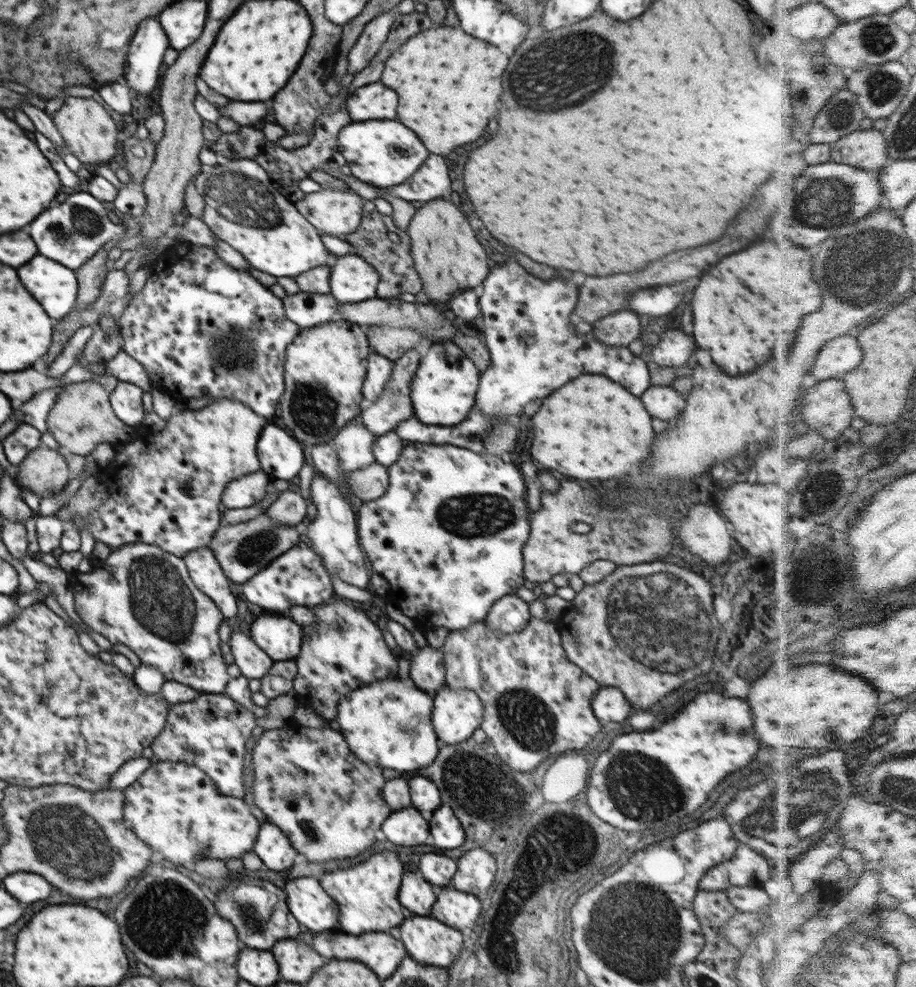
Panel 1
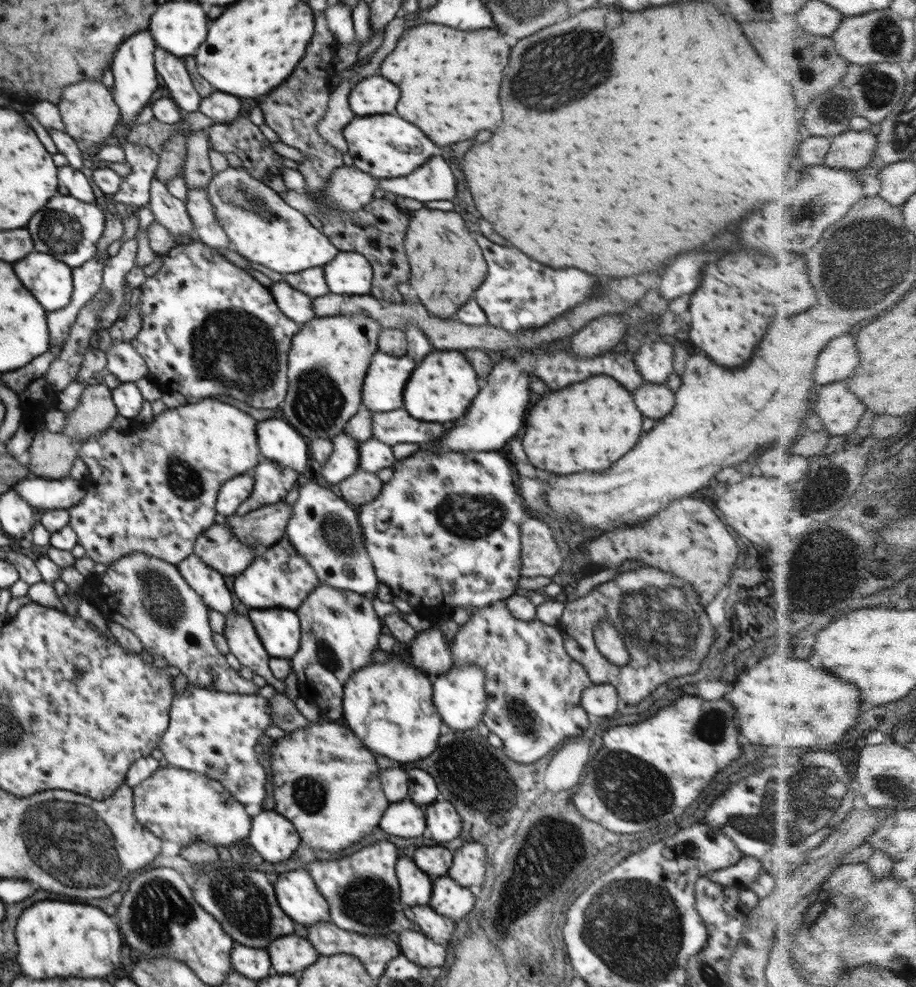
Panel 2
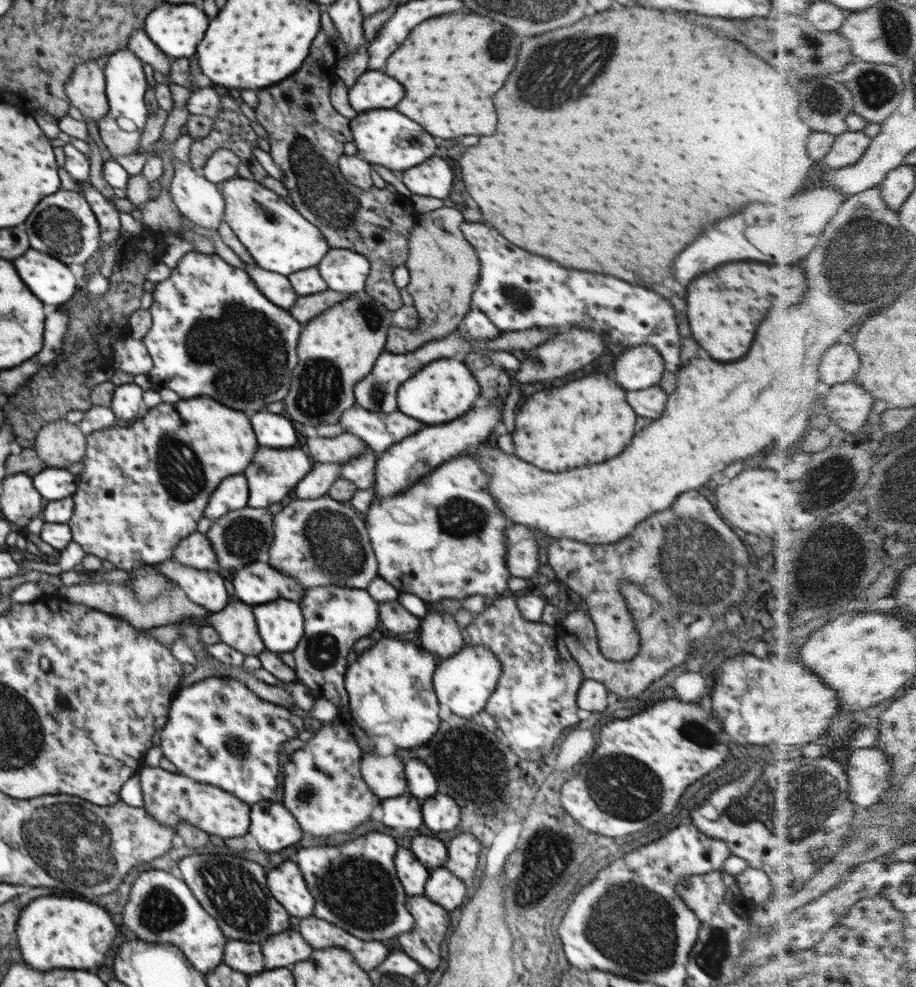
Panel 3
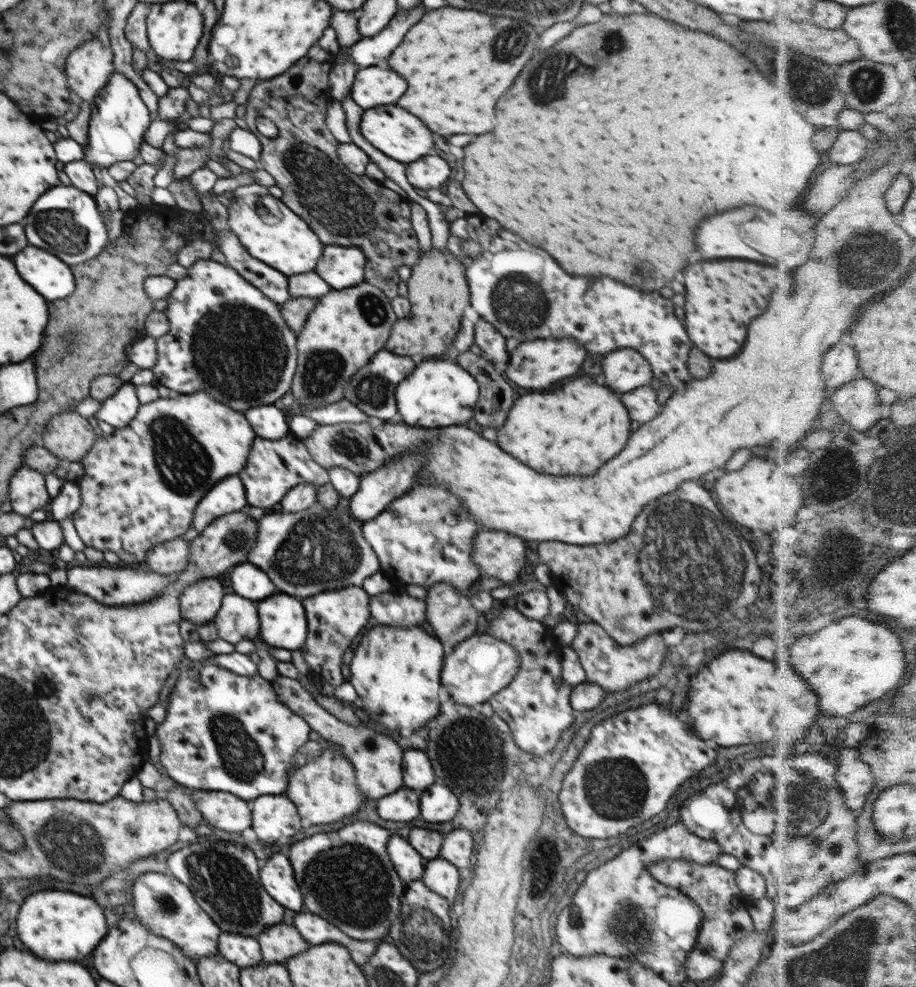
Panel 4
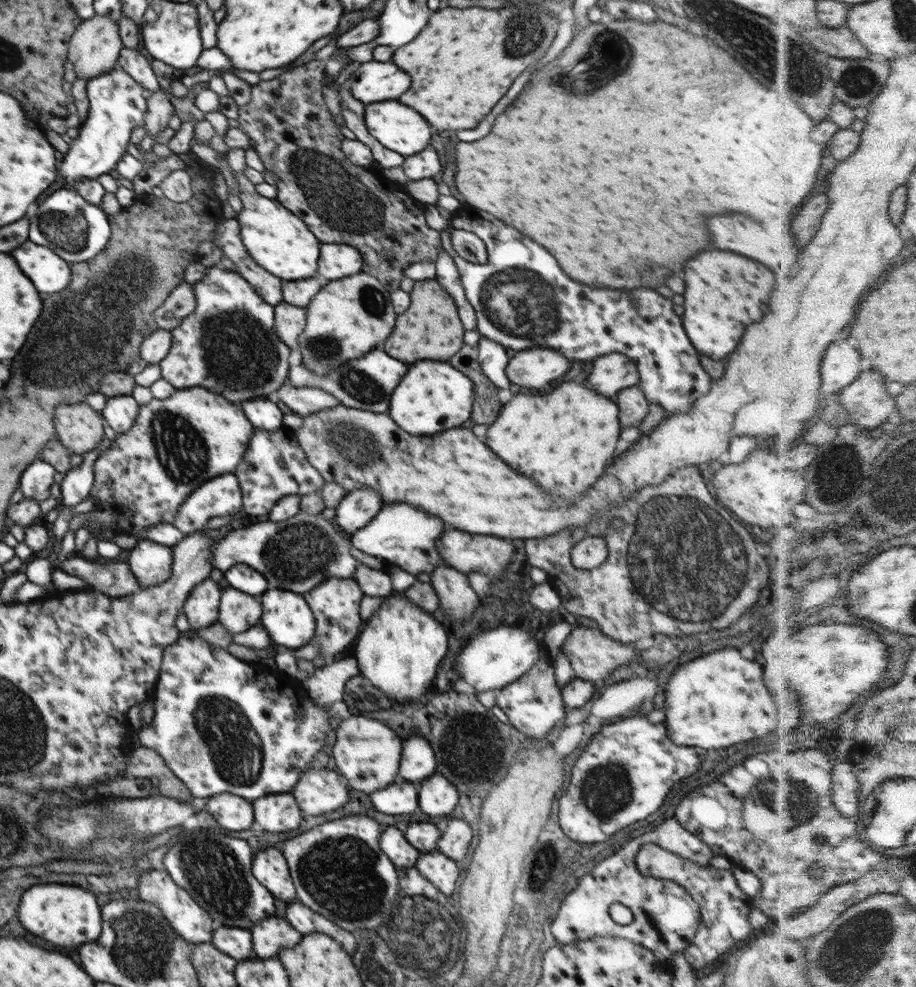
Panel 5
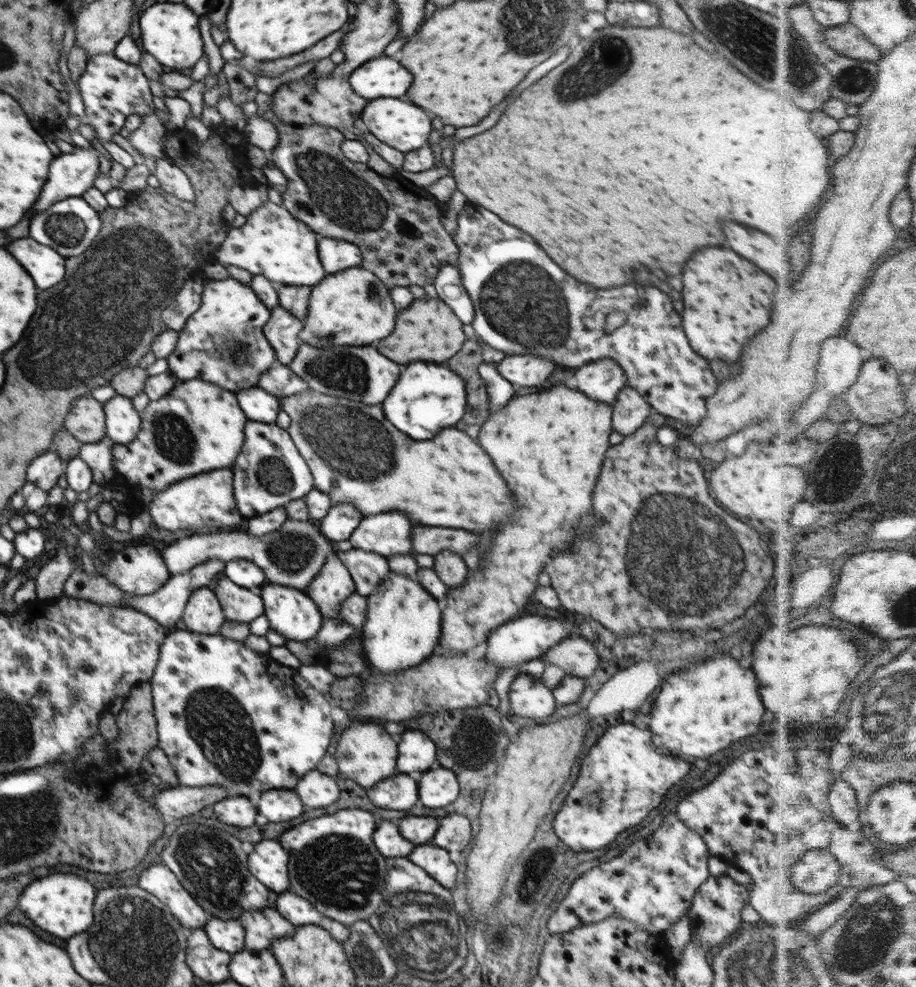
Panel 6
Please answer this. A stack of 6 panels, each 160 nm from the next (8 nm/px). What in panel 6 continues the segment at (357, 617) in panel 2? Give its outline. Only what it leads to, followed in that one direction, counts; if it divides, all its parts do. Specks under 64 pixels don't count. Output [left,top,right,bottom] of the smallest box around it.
[304,553,355,621]

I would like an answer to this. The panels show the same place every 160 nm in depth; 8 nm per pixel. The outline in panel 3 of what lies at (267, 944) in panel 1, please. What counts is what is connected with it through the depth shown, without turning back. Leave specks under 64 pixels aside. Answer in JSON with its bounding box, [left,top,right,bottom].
[176,852,291,943]

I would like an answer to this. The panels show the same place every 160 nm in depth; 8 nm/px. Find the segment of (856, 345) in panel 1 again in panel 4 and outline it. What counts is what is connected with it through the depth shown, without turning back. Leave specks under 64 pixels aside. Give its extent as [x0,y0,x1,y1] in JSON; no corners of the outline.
[824,342,860,390]

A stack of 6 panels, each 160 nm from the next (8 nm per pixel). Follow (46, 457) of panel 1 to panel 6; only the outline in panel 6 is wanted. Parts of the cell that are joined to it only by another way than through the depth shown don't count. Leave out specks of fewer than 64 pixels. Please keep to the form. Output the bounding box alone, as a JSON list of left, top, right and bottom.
[63,395,106,443]

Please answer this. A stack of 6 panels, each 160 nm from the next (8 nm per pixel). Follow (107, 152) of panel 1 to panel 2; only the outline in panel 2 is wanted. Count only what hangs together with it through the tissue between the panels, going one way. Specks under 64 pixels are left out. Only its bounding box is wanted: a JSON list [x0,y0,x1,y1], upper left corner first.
[57,80,120,148]

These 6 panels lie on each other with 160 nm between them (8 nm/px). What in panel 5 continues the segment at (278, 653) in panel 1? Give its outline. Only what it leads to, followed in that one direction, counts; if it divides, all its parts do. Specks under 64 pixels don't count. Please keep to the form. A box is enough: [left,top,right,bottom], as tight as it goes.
[259,588,316,649]

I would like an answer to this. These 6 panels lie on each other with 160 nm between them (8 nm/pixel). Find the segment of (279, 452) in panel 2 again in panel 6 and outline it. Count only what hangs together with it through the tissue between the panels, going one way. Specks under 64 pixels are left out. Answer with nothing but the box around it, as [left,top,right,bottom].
[236,388,282,422]

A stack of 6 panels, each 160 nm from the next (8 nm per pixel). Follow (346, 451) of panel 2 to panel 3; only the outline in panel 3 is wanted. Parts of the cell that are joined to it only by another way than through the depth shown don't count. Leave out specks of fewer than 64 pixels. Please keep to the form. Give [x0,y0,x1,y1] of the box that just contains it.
[294,463,343,499]

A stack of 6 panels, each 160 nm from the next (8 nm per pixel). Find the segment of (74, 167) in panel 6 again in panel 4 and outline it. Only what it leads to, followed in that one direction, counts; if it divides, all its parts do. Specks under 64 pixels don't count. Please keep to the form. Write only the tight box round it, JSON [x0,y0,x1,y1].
[84,70,152,168]

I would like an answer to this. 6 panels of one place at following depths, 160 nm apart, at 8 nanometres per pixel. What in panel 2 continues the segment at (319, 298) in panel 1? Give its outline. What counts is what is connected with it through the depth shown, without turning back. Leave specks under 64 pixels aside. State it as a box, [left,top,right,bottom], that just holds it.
[268,280,317,324]

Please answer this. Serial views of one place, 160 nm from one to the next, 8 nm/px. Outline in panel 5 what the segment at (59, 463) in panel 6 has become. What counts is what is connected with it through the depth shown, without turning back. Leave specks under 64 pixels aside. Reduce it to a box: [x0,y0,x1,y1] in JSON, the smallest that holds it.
[19,458,57,502]

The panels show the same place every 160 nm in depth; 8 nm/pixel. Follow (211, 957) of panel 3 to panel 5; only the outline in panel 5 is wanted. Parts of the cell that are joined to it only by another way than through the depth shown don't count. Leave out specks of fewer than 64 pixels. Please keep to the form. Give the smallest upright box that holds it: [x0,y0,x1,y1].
[138,870,216,944]

